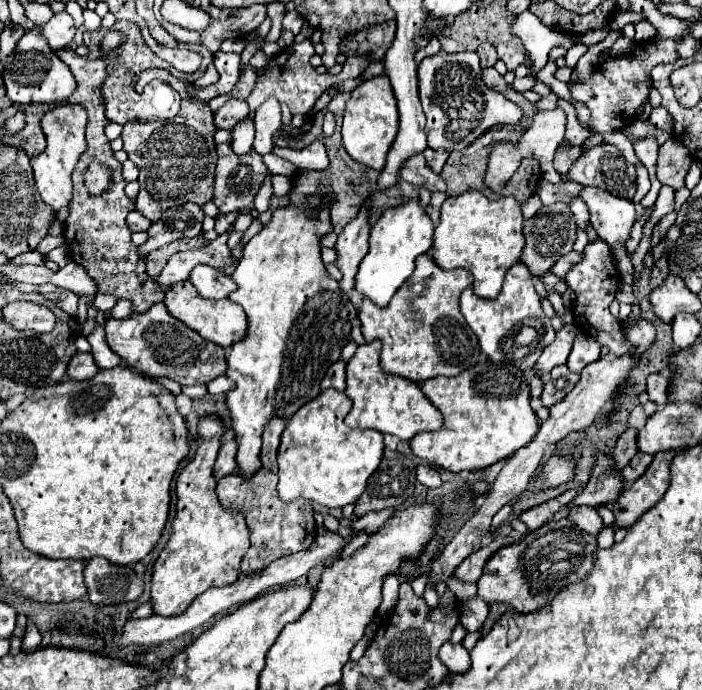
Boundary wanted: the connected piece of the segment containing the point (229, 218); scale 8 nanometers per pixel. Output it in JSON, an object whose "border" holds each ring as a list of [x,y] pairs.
{"border":[[[232,212],[232,214],[218,214],[218,216],[216,216],[216,232],[218,232],[218,234],[224,234],[224,232],[234,224],[236,218],[238,218],[238,212]]]}

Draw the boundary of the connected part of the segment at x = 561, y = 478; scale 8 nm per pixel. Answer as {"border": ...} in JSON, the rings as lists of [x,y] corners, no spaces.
{"border":[[[552,456],[544,462],[542,476],[536,478],[536,488],[552,488],[572,480],[574,476],[574,462],[568,456]]]}

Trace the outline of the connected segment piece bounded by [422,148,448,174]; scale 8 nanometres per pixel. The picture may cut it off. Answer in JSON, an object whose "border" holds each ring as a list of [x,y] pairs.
{"border":[[[426,148],[422,154],[426,156],[426,160],[428,160],[428,166],[430,166],[430,168],[432,168],[436,174],[440,174],[442,166],[446,164],[448,152],[440,152],[440,150],[432,150],[432,148]]]}

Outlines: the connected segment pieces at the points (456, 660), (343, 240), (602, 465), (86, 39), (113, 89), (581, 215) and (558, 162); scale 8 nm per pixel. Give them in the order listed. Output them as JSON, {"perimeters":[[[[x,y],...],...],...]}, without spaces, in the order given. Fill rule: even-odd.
{"perimeters":[[[[446,642],[440,648],[438,658],[442,660],[442,664],[452,672],[452,674],[464,674],[470,670],[470,654],[462,644],[450,644]]],[[[360,210],[358,216],[346,224],[346,228],[342,230],[342,234],[338,236],[338,242],[336,242],[338,256],[336,256],[334,264],[342,272],[342,280],[338,284],[340,284],[340,290],[346,294],[354,290],[356,270],[358,270],[362,258],[368,254],[370,226],[368,226],[366,218],[368,218],[368,212]]],[[[600,450],[596,452],[596,464],[592,468],[592,474],[590,474],[590,480],[586,484],[586,488],[582,490],[580,496],[574,498],[574,506],[604,506],[604,504],[612,504],[620,490],[624,488],[624,482],[622,482],[622,476],[618,472],[614,472],[612,468],[612,460],[602,454]]],[[[96,30],[96,32],[84,32],[83,42],[89,48],[88,58],[95,60],[100,58],[100,40],[102,40],[104,32]]],[[[118,22],[118,30],[122,30],[124,34],[126,34],[126,44],[122,44],[118,50],[114,50],[114,52],[110,52],[108,54],[108,70],[110,70],[110,76],[106,78],[106,82],[102,84],[102,98],[104,98],[104,104],[106,104],[106,118],[110,120],[110,122],[118,122],[118,124],[126,124],[126,122],[130,122],[130,120],[136,120],[136,94],[132,94],[132,86],[134,86],[134,82],[138,80],[138,74],[142,72],[142,70],[146,70],[146,68],[164,68],[168,70],[172,75],[186,79],[190,83],[196,81],[200,76],[202,76],[201,71],[203,69],[203,74],[207,68],[207,66],[213,61],[213,54],[204,49],[203,54],[203,63],[200,68],[194,72],[192,75],[180,72],[175,68],[171,67],[167,63],[161,60],[159,63],[156,55],[146,46],[146,42],[144,42],[144,38],[142,38],[142,34],[140,34],[140,28],[134,24],[134,22]]],[[[578,196],[571,199],[569,206],[570,206],[571,212],[574,214],[574,217],[576,218],[577,226],[585,230],[589,222],[588,221],[589,211],[586,204]]],[[[572,146],[570,150],[562,150],[562,152],[556,152],[556,158],[554,158],[554,168],[558,172],[568,172],[572,162],[580,156],[580,150],[578,146]]]]}

